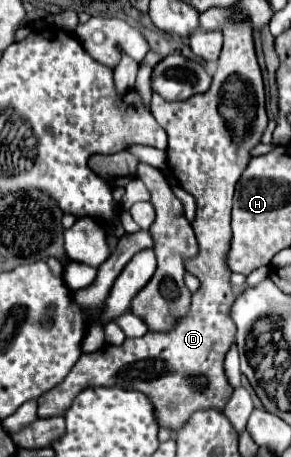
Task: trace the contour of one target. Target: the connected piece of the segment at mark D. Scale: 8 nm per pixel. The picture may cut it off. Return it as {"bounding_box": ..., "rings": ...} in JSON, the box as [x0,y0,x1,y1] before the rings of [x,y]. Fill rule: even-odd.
{"bounding_box":[38,22,268,430],"rings":[[[232,22],[222,26],[222,34],[224,34],[224,48],[216,64],[212,86],[206,94],[196,94],[194,98],[182,102],[168,102],[160,98],[152,88],[152,102],[150,102],[152,116],[168,134],[168,150],[166,150],[168,166],[174,178],[178,180],[178,184],[188,194],[192,194],[198,204],[196,220],[192,228],[196,232],[200,252],[196,258],[186,260],[186,270],[200,280],[200,288],[196,294],[192,294],[190,312],[184,318],[180,318],[170,332],[148,332],[142,338],[126,338],[122,346],[104,346],[98,352],[82,354],[82,358],[74,364],[70,374],[58,386],[54,386],[54,390],[48,390],[46,394],[42,394],[42,398],[38,398],[38,418],[52,418],[54,414],[64,414],[70,408],[72,398],[82,388],[120,386],[126,390],[146,392],[156,408],[158,424],[178,430],[186,424],[190,414],[198,410],[208,410],[208,408],[222,410],[234,392],[222,370],[224,356],[234,344],[234,324],[230,322],[230,306],[234,304],[234,292],[230,288],[232,272],[226,266],[226,254],[230,248],[230,210],[232,210],[234,186],[250,162],[250,150],[256,144],[260,144],[260,138],[268,124],[268,116],[264,106],[262,72],[254,50],[252,26],[248,22]]]}

